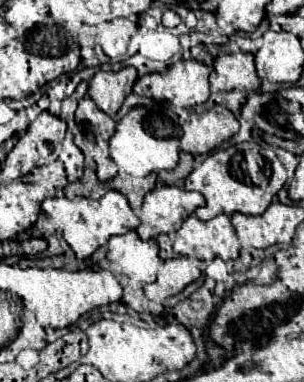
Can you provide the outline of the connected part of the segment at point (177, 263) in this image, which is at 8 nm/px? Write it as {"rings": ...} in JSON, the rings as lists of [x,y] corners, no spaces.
{"rings":[[[187,257],[165,259],[159,267],[157,279],[153,283],[145,285],[143,291],[145,291],[147,299],[161,303],[167,297],[179,293],[185,285],[189,285],[197,277],[199,277],[199,269],[191,259],[187,259]]]}

